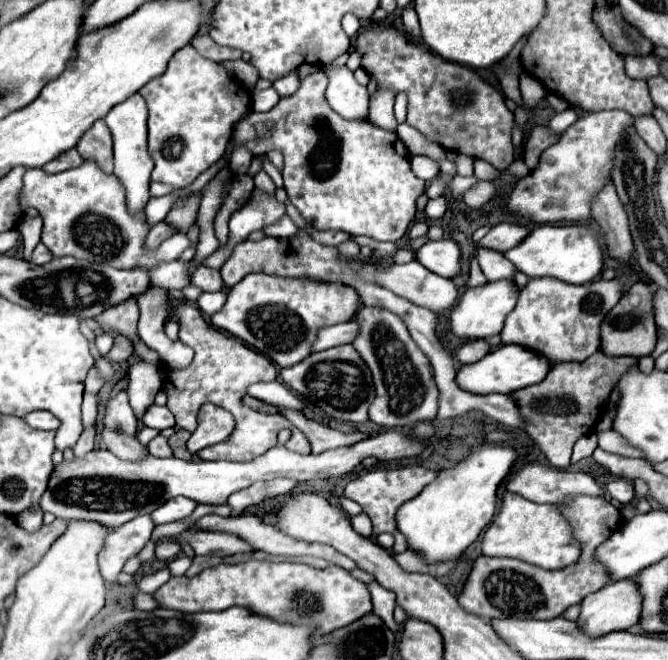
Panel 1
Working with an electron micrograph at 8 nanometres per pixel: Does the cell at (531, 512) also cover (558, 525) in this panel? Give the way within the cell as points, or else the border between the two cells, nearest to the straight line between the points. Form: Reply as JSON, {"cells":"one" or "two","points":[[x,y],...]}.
{"cells":"one","points":[[545,520]]}

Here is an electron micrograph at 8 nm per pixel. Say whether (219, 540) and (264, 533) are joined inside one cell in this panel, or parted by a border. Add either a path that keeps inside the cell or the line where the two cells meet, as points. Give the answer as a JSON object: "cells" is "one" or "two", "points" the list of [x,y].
{"cells":"two","points":[[201,531],[226,531],[235,535],[240,535],[241,539],[246,539],[250,543],[250,546],[253,546],[256,550]]}

